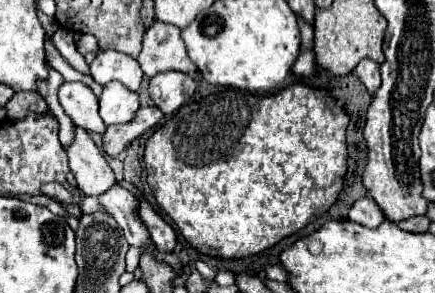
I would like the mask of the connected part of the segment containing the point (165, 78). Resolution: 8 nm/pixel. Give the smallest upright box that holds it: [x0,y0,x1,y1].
[149,72,195,114]

